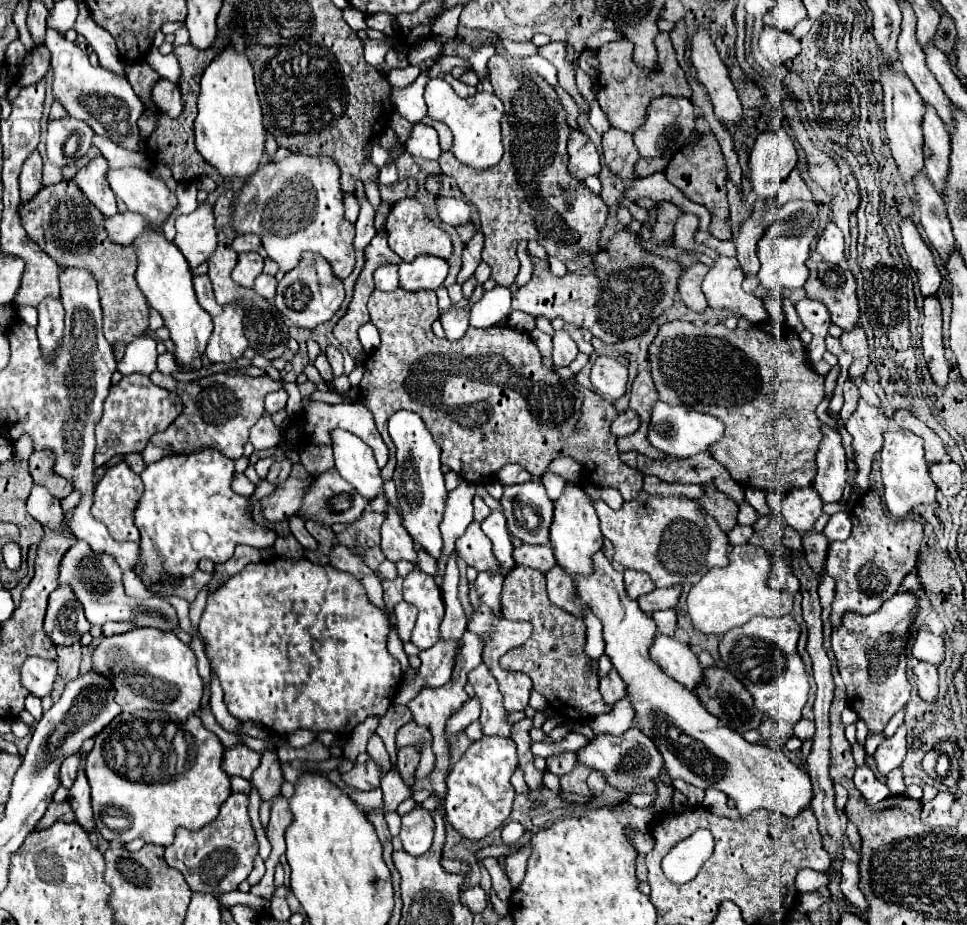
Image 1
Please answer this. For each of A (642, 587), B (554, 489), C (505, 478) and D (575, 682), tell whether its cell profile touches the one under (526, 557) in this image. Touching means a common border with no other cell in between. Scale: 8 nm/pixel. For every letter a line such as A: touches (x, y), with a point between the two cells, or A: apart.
A: apart
B: apart
C: apart
D: touches (531, 568)

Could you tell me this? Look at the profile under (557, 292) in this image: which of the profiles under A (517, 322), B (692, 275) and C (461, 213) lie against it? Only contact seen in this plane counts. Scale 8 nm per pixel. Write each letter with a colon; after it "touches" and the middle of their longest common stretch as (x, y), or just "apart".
A: touches (524, 311)
B: touches (678, 284)
C: apart

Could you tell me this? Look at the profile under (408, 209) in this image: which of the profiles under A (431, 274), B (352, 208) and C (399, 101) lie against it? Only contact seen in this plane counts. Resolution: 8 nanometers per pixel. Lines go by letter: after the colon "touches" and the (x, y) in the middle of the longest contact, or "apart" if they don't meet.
A: touches (424, 254)
B: apart
C: apart

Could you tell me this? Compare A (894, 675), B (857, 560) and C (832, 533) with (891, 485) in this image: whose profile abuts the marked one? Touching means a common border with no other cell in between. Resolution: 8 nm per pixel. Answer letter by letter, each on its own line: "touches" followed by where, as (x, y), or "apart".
A: apart
B: touches (890, 513)
C: apart

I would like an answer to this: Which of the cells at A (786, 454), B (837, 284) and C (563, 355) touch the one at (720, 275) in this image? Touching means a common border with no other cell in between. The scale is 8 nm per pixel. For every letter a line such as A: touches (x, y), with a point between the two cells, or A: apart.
A: touches (760, 321)
B: apart
C: apart

